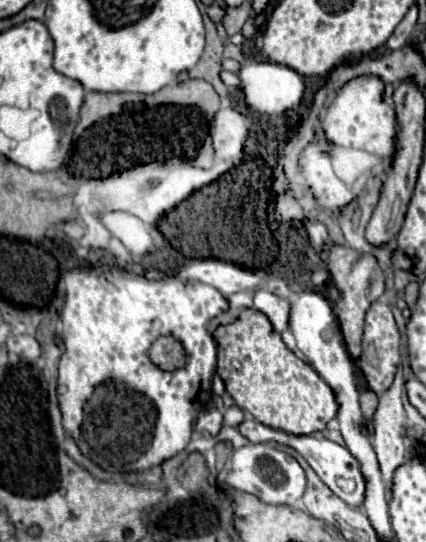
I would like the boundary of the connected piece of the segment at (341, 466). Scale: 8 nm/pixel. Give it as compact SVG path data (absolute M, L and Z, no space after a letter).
M246 419L244 423L240 423L240 433L244 437L248 437L252 443L266 443L266 441L278 441L278 443L284 443L284 445L290 445L294 447L306 461L308 465L316 471L316 475L342 499L346 501L348 505L352 507L362 507L364 505L364 495L366 495L366 477L362 475L360 471L360 463L358 459L342 445L330 441L330 439L316 439L316 435L304 435L304 437L294 437L294 435L288 435L288 433L282 433L282 431L276 431L276 429L270 429L254 419Z

